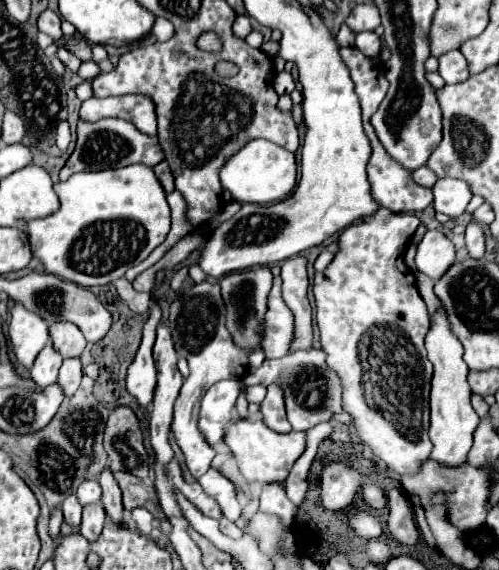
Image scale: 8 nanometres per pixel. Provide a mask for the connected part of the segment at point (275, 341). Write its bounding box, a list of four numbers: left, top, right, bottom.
[263,279,295,357]

